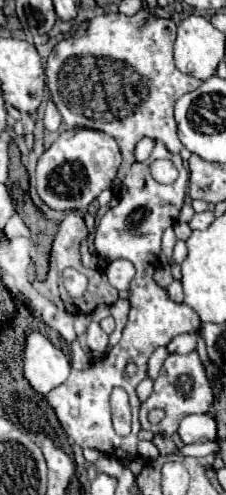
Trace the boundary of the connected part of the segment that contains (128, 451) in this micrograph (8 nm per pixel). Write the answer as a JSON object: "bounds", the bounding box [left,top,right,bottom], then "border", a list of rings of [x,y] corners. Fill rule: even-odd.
{"bounds":[47,257,201,461],"border":[[[153,257],[153,265],[149,265],[149,273],[145,273],[145,269],[137,269],[137,273],[131,281],[131,289],[129,289],[131,311],[129,311],[127,325],[123,329],[123,337],[107,353],[103,363],[101,365],[91,363],[85,371],[71,369],[69,379],[61,387],[53,389],[47,397],[47,403],[55,409],[55,415],[71,441],[75,441],[81,449],[87,449],[87,447],[97,449],[119,461],[133,461],[139,455],[137,453],[137,443],[139,443],[137,435],[141,431],[141,425],[139,425],[137,413],[139,413],[141,401],[137,399],[135,387],[147,375],[147,361],[149,361],[151,353],[157,347],[165,347],[173,337],[177,337],[181,333],[197,333],[201,327],[201,321],[191,307],[187,307],[185,303],[179,305],[179,303],[171,301],[167,291],[155,283],[153,275],[157,269],[159,269],[159,257]],[[129,361],[137,363],[137,373],[133,373],[131,377],[125,375],[125,365]],[[113,387],[123,387],[129,393],[129,405],[131,405],[131,415],[133,415],[133,431],[129,437],[119,437],[111,425],[109,395],[111,395]]]}

